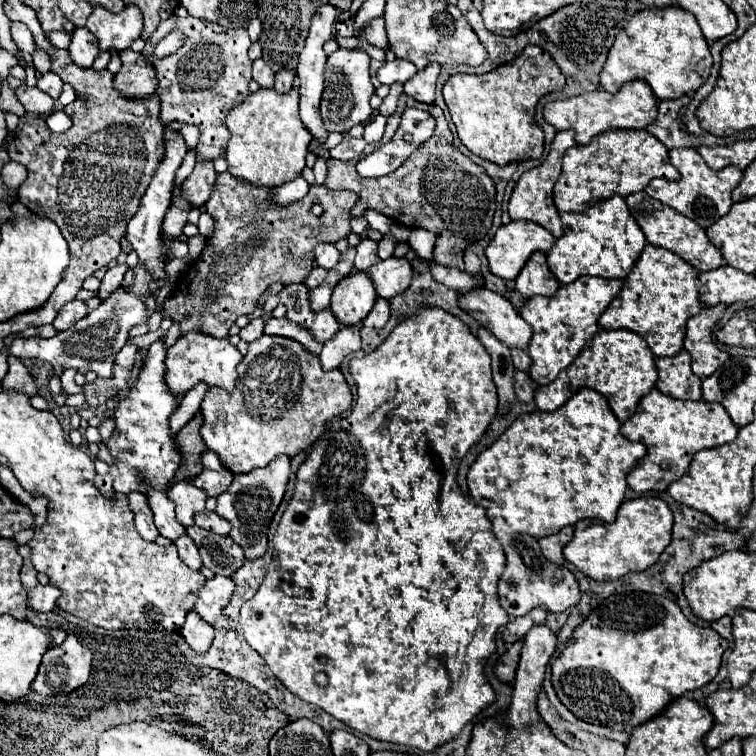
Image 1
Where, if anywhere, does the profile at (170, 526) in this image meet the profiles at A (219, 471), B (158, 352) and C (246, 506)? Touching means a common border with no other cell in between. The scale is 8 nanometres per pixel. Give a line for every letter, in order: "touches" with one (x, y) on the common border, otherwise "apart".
A: apart
B: touches (156, 487)
C: apart

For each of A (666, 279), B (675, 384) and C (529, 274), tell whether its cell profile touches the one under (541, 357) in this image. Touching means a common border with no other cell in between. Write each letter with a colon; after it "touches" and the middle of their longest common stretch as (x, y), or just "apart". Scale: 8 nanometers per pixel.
A: touches (608, 305)
B: apart
C: touches (545, 295)

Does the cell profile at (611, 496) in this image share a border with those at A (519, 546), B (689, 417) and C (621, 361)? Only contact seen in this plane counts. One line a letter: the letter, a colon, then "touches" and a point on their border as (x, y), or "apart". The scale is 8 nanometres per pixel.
A: touches (528, 535)
B: touches (632, 441)
C: touches (575, 393)

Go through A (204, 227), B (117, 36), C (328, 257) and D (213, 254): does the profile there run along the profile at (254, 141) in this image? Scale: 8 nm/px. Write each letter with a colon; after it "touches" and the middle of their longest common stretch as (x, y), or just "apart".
A: apart
B: apart
C: apart
D: touches (249, 182)

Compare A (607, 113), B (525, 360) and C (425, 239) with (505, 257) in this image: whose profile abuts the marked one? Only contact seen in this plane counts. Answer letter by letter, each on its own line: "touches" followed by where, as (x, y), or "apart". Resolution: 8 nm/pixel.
A: apart
B: apart
C: apart

